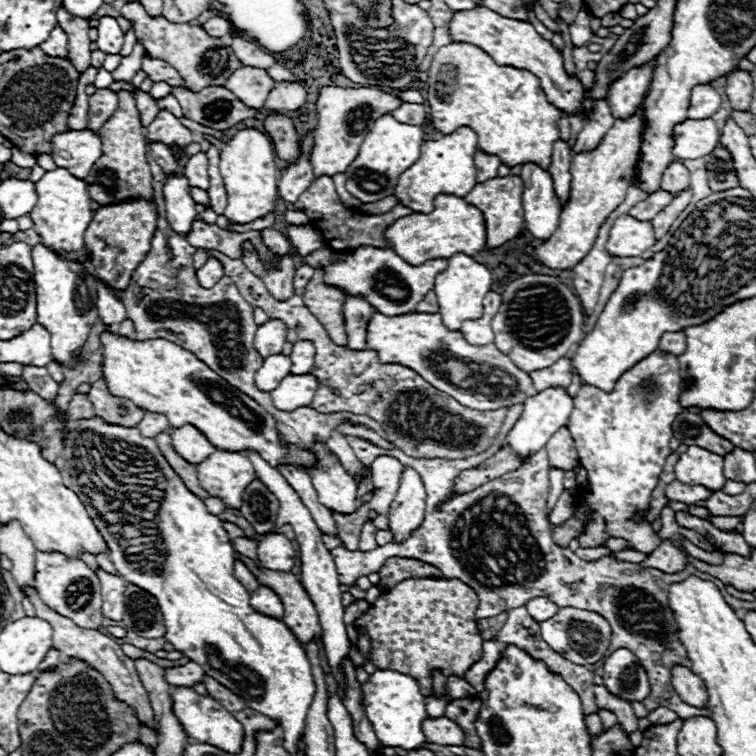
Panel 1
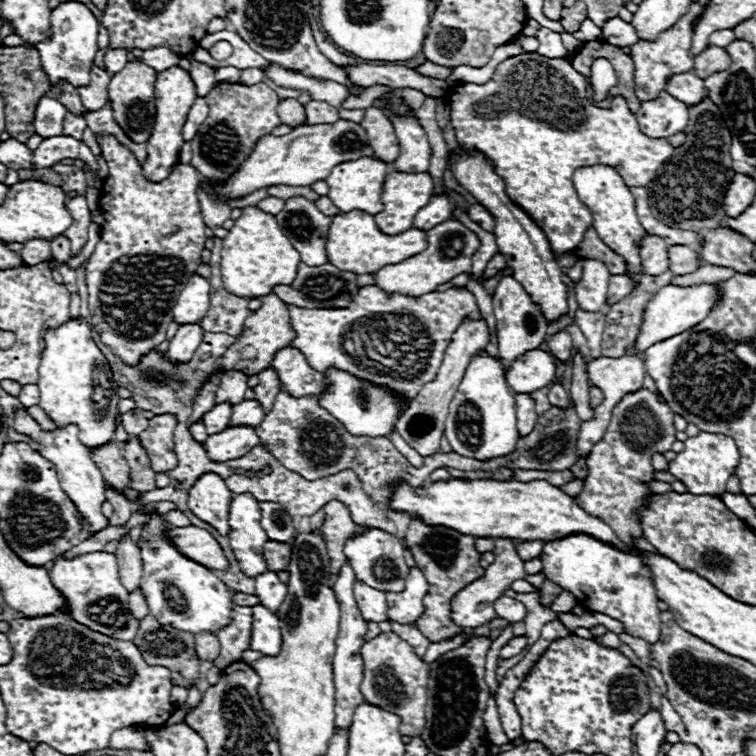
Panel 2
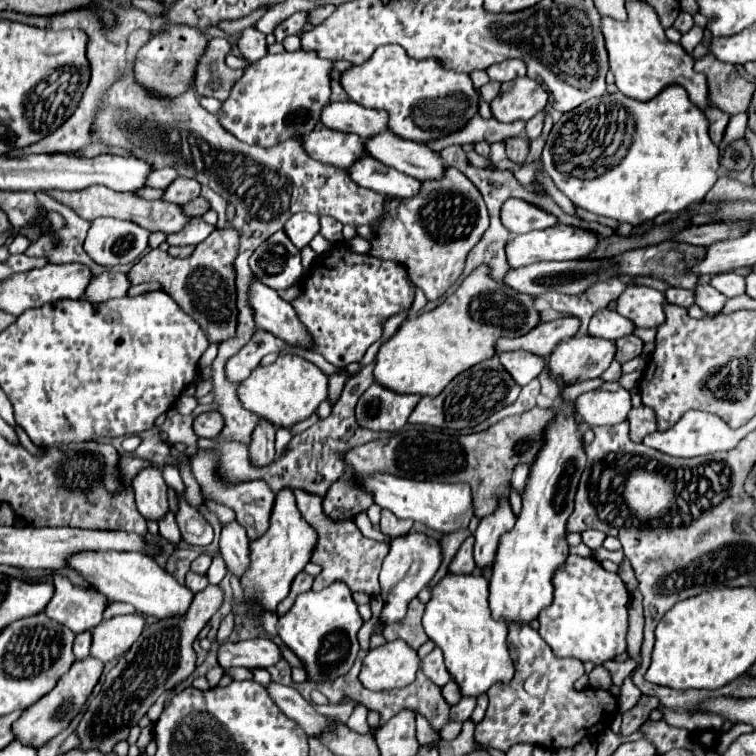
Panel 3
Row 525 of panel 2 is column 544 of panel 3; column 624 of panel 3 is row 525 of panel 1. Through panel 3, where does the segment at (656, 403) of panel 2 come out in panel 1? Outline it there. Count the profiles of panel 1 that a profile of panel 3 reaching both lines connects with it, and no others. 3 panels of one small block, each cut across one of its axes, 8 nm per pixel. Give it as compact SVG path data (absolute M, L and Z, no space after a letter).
M654 350L620 376L614 392L606 394L596 386L582 386L574 398L566 428L574 438L578 460L588 470L590 482L586 490L580 490L576 500L588 512L586 532L578 536L584 548L600 546L608 536L626 538L640 552L652 552L660 546L662 540L652 532L650 524L634 524L628 518L638 510L646 510L664 462L672 454L668 446L672 438L670 424L682 410L678 404L682 382L678 370L674 354Z

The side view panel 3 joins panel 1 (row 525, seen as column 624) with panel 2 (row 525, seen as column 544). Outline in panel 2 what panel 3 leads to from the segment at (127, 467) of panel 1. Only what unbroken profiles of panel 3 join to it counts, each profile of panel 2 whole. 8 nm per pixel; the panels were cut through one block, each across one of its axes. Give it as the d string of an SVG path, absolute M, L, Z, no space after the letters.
M150 512L148 520L144 522L142 534L136 540L144 568L140 590L146 596L150 616L154 616L160 624L168 624L184 632L216 634L232 620L230 612L234 592L214 574L214 570L182 556L182 552L172 544L166 534L170 528L172 526L164 520L162 514Z

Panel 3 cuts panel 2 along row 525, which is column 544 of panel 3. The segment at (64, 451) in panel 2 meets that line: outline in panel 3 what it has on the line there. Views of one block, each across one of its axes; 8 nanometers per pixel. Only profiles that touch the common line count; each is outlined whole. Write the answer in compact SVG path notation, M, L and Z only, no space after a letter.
M528 76L514 78L502 84L500 94L492 100L492 114L500 122L528 120L542 112L548 104L548 94L540 82Z

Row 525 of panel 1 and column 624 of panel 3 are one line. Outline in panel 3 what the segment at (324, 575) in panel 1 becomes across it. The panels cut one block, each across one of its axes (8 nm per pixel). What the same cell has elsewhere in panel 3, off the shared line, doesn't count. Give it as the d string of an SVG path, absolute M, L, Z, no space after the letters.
M622 276L622 282L626 282L626 290L616 300L616 310L638 328L658 328L664 322L664 294L650 286L636 284L634 278Z

